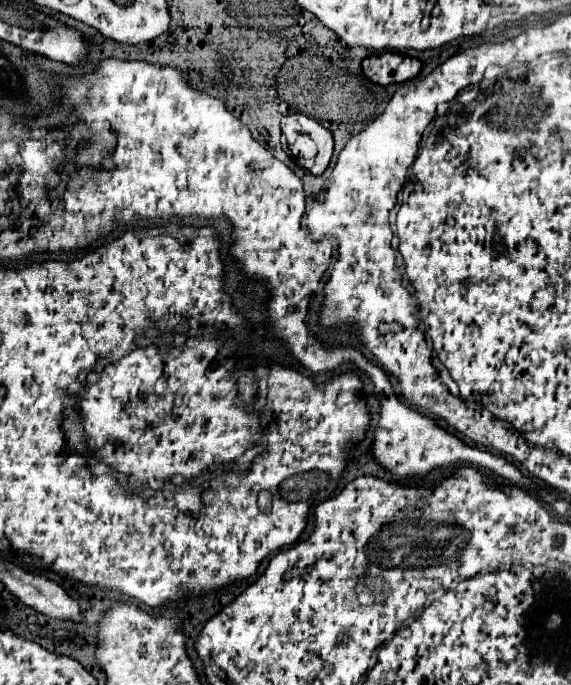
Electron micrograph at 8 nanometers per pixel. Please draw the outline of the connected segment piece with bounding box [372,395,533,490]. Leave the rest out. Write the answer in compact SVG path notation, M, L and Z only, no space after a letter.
M380 395L380 423L376 429L376 437L374 437L374 445L372 445L372 453L376 457L376 461L390 471L398 481L414 477L414 475L426 475L432 469L438 467L450 467L450 465L474 465L474 467L486 467L506 479L510 479L512 483L526 487L530 490L530 479L522 475L522 471L506 461L500 455L494 455L490 451L480 451L478 447L470 447L466 445L462 439L458 439L456 435L450 435L448 431L444 431L442 427L438 427L430 417L418 413L416 409L410 409L406 405L402 405L396 397L388 397L388 395Z

